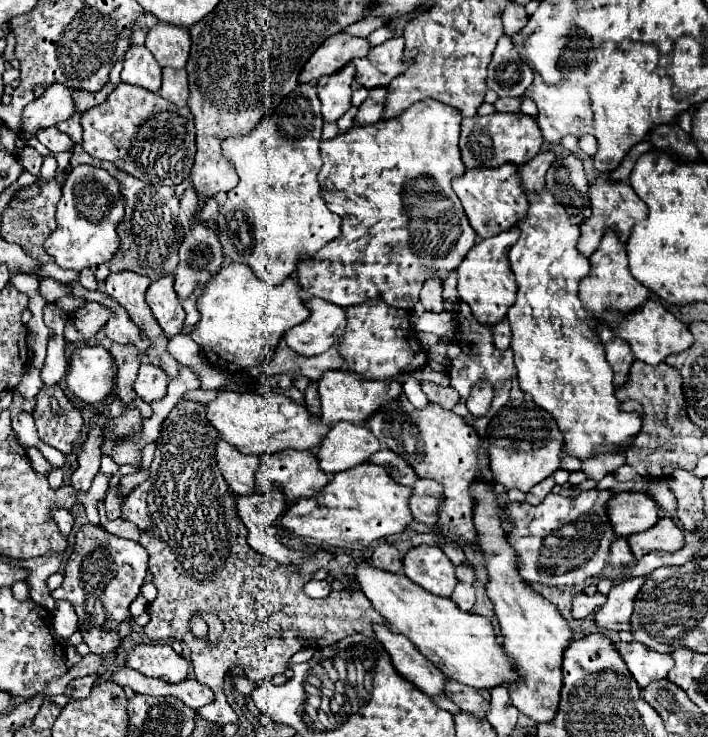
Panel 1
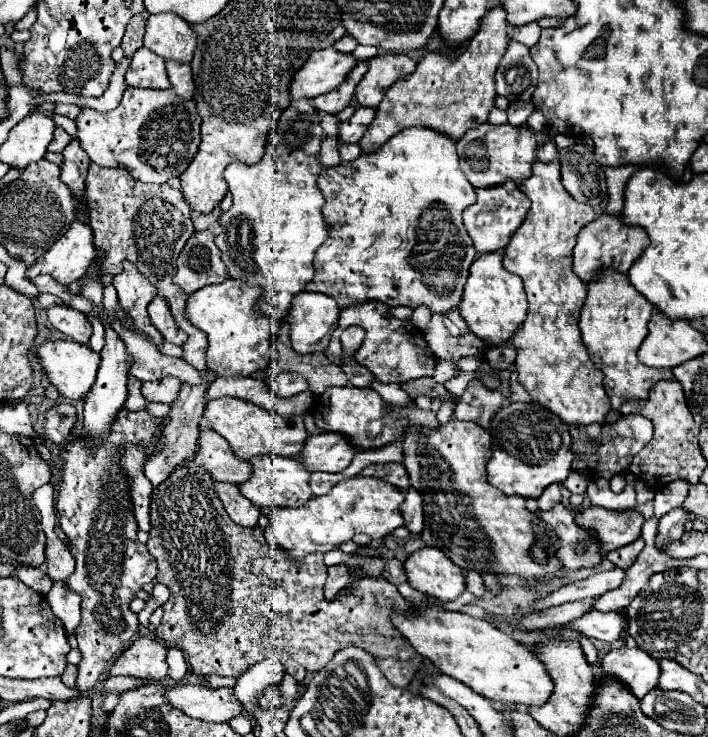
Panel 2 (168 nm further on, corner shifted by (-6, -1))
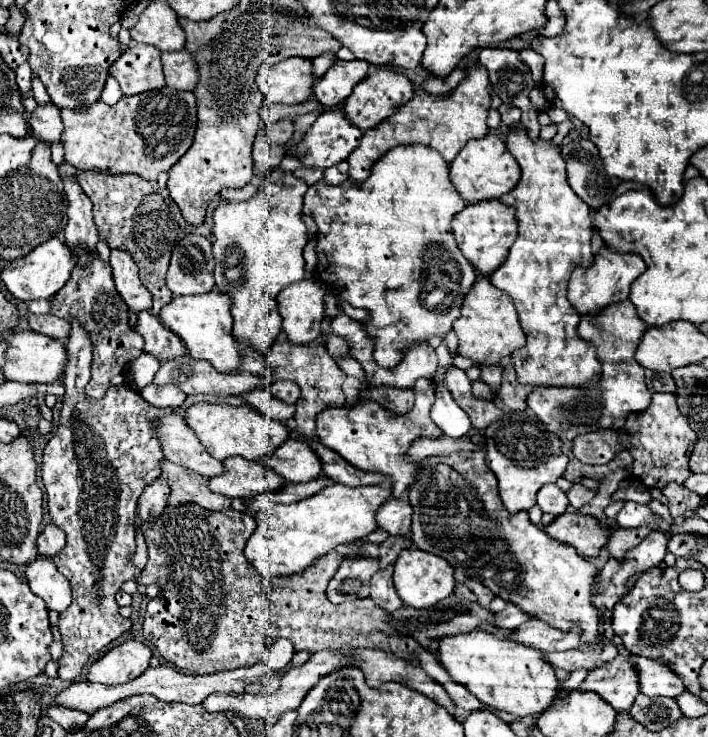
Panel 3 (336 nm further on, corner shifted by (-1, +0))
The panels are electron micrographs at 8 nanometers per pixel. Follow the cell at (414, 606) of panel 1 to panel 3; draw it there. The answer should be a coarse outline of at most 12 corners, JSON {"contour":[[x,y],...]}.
{"contour":[[487,630],[437,638],[485,708],[539,716],[561,684],[541,650]]}

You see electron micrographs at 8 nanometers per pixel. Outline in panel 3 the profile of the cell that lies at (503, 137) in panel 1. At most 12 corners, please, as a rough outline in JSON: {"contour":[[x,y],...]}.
{"contour":[[495,134],[469,140],[451,162],[465,202],[501,198],[521,178]]}

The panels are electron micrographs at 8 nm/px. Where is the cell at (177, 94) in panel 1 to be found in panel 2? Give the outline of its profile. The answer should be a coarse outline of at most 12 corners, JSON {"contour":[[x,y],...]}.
{"contour":[[166,61],[172,89],[192,99],[194,79],[188,63]]}

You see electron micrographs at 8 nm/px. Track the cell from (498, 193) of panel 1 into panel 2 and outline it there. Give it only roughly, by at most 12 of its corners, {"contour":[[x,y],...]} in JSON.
{"contour":[[516,183],[478,189],[462,221],[476,253],[502,251],[530,201]]}

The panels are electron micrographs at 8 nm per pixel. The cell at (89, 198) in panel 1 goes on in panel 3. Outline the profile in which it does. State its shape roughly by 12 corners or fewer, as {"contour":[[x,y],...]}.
{"contour":[[59,238],[9,262],[1,280],[15,298],[51,298],[75,268]]}

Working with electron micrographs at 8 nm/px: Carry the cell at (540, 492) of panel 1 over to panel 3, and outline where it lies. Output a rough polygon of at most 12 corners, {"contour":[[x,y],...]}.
{"contour":[[557,484],[537,492],[537,506],[559,516],[567,510],[567,494]]}

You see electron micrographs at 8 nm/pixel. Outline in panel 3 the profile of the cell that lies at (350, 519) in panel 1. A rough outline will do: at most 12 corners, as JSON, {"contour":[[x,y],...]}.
{"contour":[[331,484],[255,516],[269,580],[377,530],[389,486]]}

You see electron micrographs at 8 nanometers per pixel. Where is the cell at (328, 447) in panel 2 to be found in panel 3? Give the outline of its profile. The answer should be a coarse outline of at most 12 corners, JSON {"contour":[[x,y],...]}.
{"contour":[[289,438],[265,466],[287,482],[309,482],[321,458],[301,438]]}

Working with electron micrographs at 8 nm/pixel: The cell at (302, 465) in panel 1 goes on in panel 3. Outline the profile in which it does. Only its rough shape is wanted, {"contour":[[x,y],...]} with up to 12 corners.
{"contour":[[225,460],[209,488],[229,498],[279,492],[285,480],[263,462]]}

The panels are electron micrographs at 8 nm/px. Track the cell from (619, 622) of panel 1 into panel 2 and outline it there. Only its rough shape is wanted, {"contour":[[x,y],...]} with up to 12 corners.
{"contour":[[590,611],[566,627],[588,639],[612,643],[624,615]]}

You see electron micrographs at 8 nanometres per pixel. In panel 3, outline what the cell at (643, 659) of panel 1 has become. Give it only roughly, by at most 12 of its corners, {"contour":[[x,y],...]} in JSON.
{"contour":[[629,656],[591,670],[581,690],[601,694],[619,712],[639,694]]}

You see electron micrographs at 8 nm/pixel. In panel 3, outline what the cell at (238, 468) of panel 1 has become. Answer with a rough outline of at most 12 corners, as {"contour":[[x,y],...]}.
{"contour":[[183,414],[155,422],[163,454],[205,478],[225,474]]}

